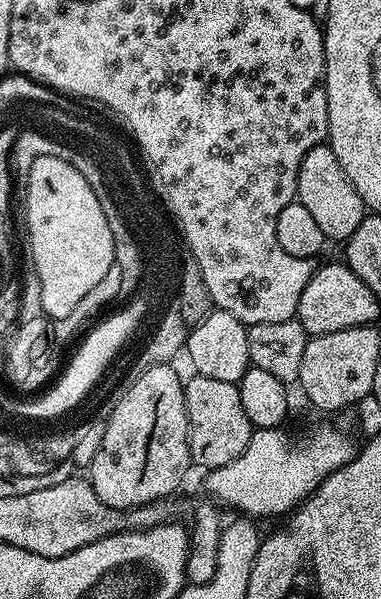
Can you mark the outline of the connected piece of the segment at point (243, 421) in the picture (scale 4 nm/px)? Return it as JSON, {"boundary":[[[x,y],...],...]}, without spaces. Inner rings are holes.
{"boundary":[[[195,373],[186,378],[183,394],[185,395],[185,411],[189,423],[189,451],[192,462],[200,465],[203,471],[217,467],[225,467],[249,447],[253,427],[249,423],[249,415],[245,415],[245,407],[241,403],[241,391],[236,383],[225,383],[225,379],[209,379],[205,375]]]}

